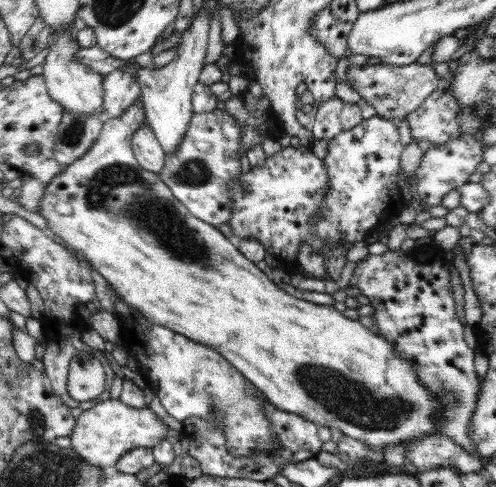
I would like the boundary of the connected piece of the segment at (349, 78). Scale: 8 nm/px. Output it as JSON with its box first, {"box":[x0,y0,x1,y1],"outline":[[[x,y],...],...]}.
{"box":[346,64,442,120],"outline":[[[375,64],[370,68],[354,67],[346,70],[346,82],[350,88],[356,89],[362,98],[377,111],[380,118],[386,120],[406,119],[424,99],[436,89],[442,87],[440,77],[436,75],[430,64],[392,66],[391,64]]]}

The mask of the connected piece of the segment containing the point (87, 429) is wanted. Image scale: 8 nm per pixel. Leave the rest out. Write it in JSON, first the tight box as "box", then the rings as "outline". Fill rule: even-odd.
{"box":[68,398,169,471],"outline":[[[111,398],[99,403],[95,402],[93,407],[82,411],[75,418],[72,432],[68,435],[70,448],[84,463],[105,471],[114,469],[122,454],[130,452],[132,448],[138,446],[153,448],[166,437],[169,436],[164,425],[147,406],[143,409],[133,409]]]}

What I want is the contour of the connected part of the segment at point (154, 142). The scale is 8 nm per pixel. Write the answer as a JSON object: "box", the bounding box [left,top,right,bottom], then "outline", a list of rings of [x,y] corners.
{"box":[132,120,165,174],"outline":[[[146,120],[134,132],[132,148],[143,169],[157,174],[163,167],[165,161],[164,149],[156,138],[154,129],[147,124]]]}

